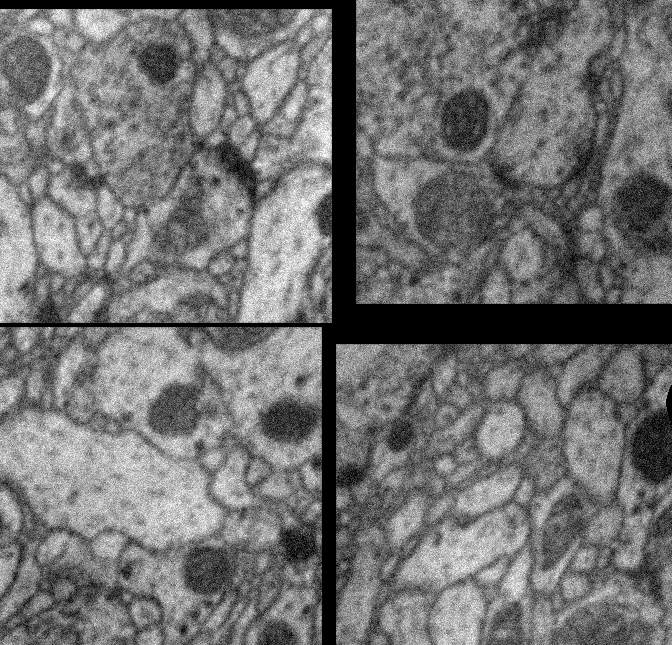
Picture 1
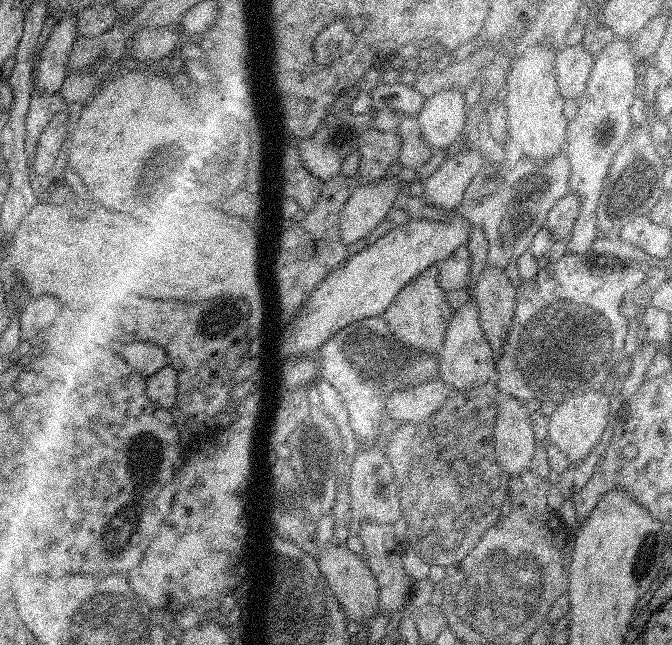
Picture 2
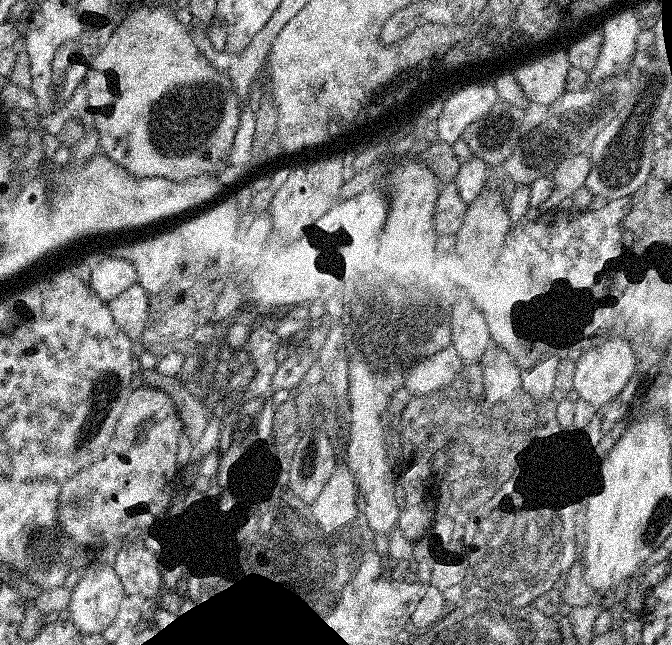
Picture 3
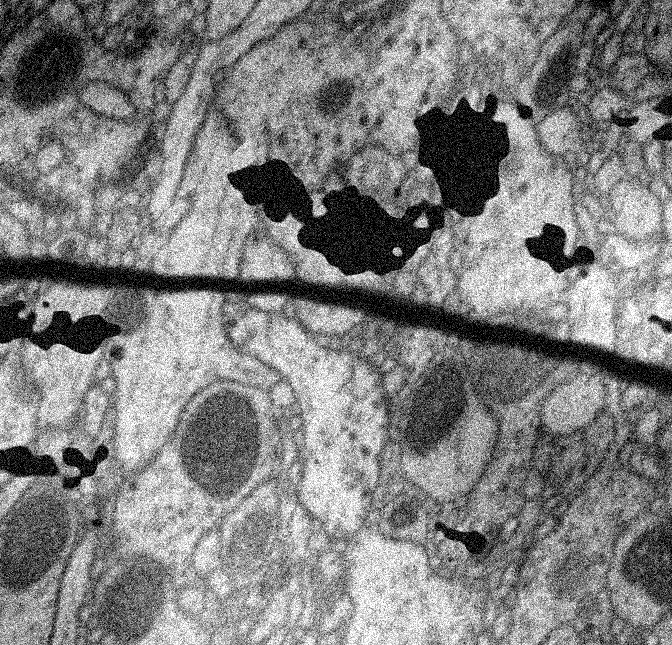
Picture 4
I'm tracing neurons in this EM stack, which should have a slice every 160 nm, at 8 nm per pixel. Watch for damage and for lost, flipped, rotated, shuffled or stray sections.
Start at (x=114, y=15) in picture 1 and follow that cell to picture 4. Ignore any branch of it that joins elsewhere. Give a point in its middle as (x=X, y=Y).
(x=575, y=406)

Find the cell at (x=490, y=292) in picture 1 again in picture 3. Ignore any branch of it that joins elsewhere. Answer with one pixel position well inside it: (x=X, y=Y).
(x=94, y=603)

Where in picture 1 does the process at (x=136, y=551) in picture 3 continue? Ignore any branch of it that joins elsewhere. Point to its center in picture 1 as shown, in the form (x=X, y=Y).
(x=523, y=256)

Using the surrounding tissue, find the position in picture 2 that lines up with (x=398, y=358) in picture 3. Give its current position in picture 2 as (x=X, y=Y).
(x=399, y=404)

